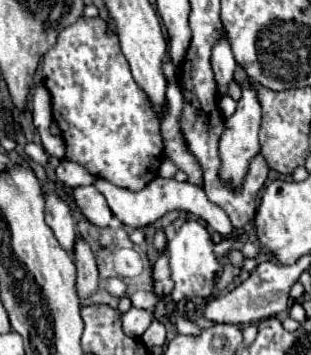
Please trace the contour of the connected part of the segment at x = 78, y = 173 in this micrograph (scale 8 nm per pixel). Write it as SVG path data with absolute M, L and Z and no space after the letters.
M61 160L61 164L57 166L57 178L59 178L59 182L63 182L69 188L87 186L87 184L95 182L95 178L83 166L69 162L69 160Z

